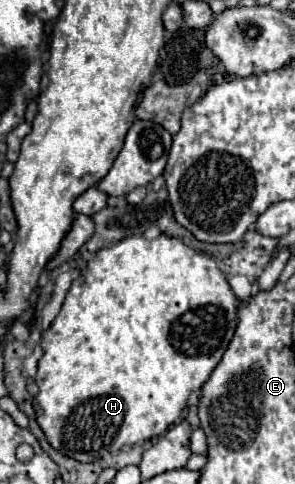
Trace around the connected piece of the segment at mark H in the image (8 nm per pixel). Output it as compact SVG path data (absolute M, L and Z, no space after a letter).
M160 234L154 240L148 240L144 236L130 236L122 242L116 242L112 248L102 248L94 256L94 260L88 262L88 266L80 272L78 280L72 282L66 300L62 304L60 314L52 322L52 326L42 334L40 346L44 348L44 356L38 362L38 374L34 378L36 386L40 388L34 408L40 428L44 430L48 442L60 450L66 456L72 456L80 462L94 462L100 456L106 456L108 452L116 452L126 444L142 444L146 440L152 440L166 432L170 424L174 424L182 410L186 408L188 396L192 390L200 390L206 382L206 378L212 374L214 366L218 366L222 354L226 352L226 346L230 344L230 338L234 336L234 330L238 326L238 298L232 292L226 274L218 268L216 260L204 252L196 252L192 246L184 244L182 238Z

